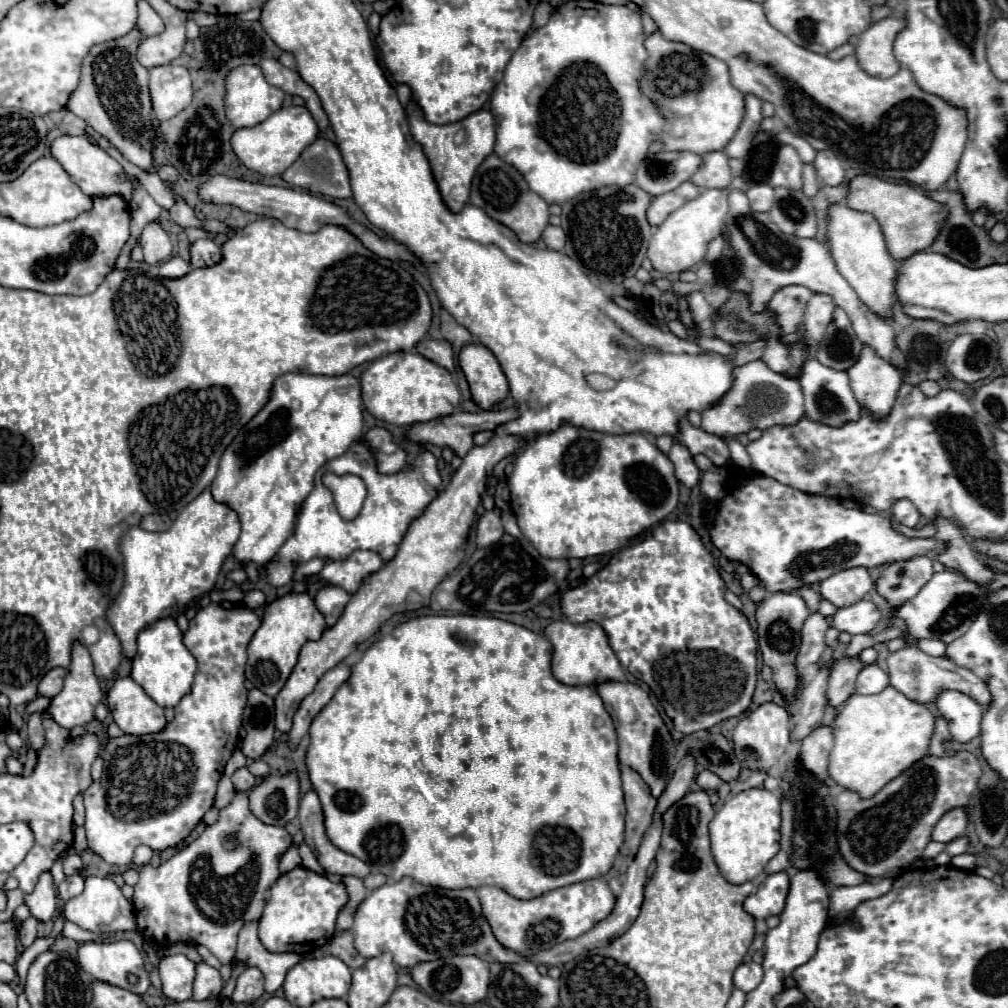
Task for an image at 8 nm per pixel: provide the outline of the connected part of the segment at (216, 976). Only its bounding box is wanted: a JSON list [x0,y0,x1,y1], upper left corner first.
[193,962,223,1000]

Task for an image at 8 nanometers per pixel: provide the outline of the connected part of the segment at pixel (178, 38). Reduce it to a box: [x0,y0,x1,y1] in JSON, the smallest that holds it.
[137,4,187,68]

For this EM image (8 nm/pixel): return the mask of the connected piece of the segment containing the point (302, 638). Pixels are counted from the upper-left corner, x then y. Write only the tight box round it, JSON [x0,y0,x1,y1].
[245,592,325,696]

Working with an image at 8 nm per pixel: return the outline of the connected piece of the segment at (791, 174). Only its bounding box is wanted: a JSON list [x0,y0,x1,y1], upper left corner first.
[769,144,803,190]

